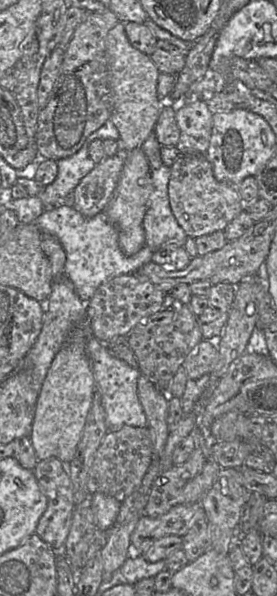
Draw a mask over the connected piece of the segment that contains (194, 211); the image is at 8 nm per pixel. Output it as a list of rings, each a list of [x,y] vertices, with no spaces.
[[[182,154],[170,169],[168,185],[170,207],[188,237],[197,238],[216,231],[224,231],[245,209],[246,205],[239,195],[238,186],[218,181],[205,154]]]

